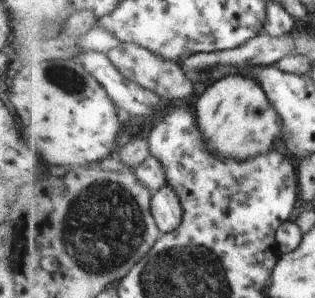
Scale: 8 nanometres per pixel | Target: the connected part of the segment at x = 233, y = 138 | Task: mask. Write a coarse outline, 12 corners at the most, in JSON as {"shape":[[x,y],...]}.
{"shape":[[250,74],[210,84],[196,116],[209,150],[246,161],[283,140]]}

